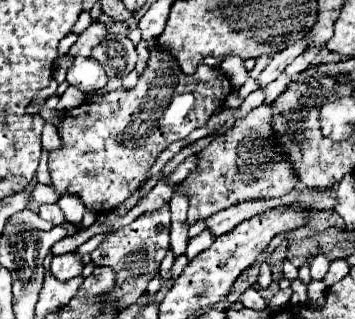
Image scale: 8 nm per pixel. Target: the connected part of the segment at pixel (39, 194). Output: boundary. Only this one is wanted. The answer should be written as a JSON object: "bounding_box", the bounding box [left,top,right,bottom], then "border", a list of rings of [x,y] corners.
{"bounding_box":[31,184,59,204],"border":[[[35,184],[33,190],[31,190],[35,202],[41,204],[52,204],[59,200],[59,196],[55,194],[55,190],[51,186],[45,186],[45,184]]]}

